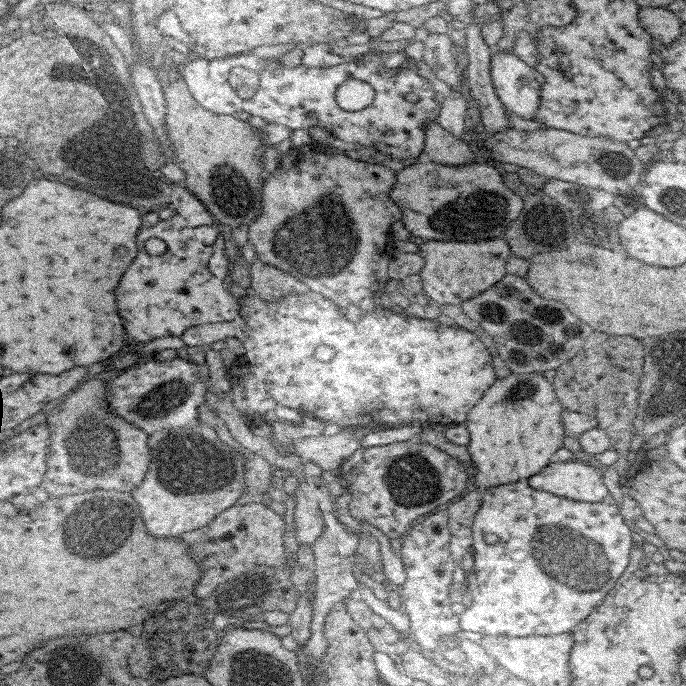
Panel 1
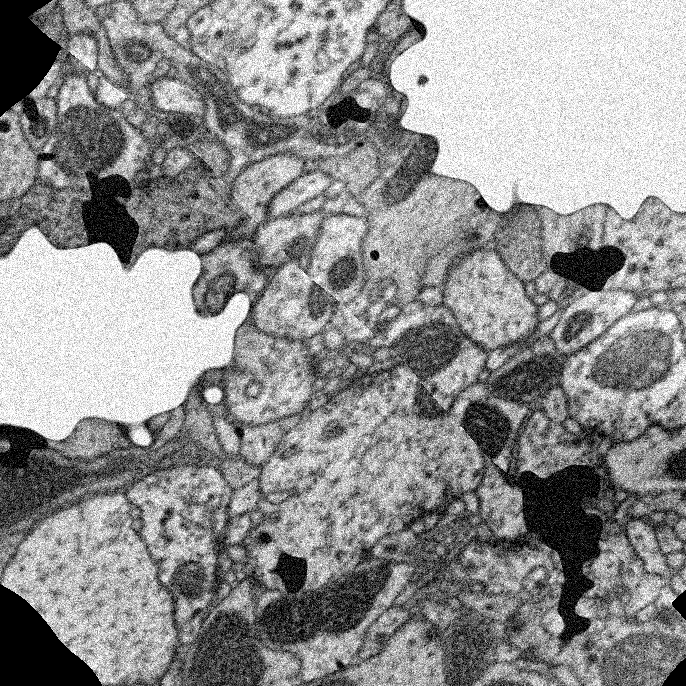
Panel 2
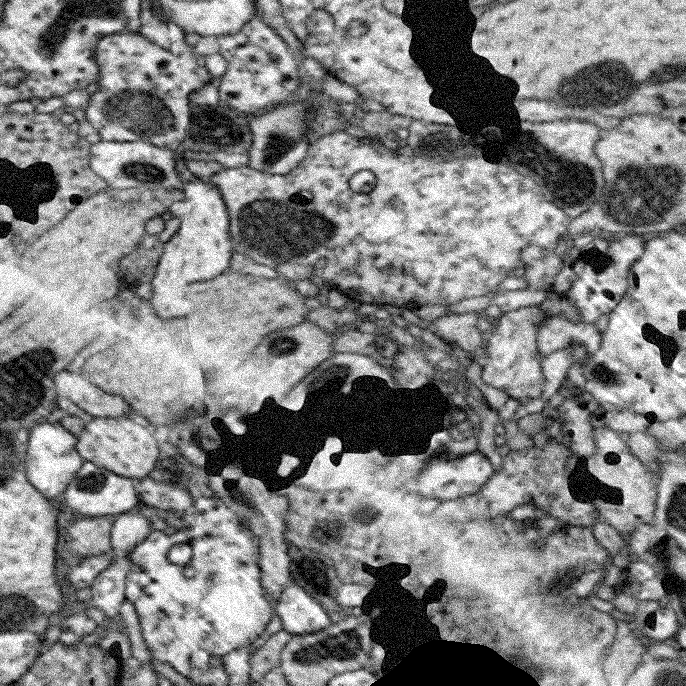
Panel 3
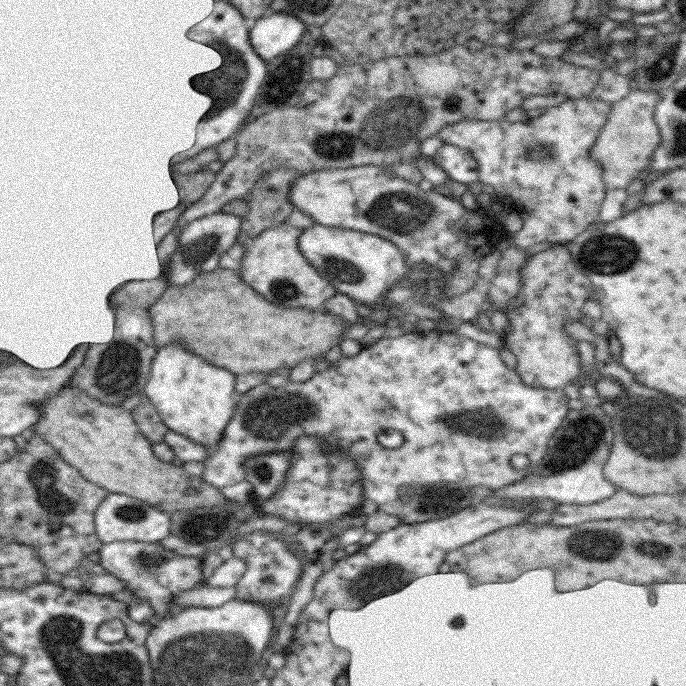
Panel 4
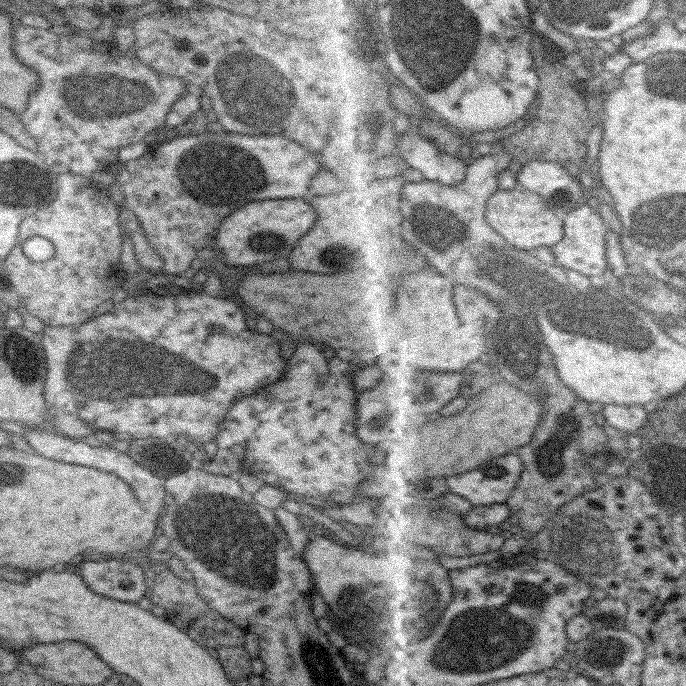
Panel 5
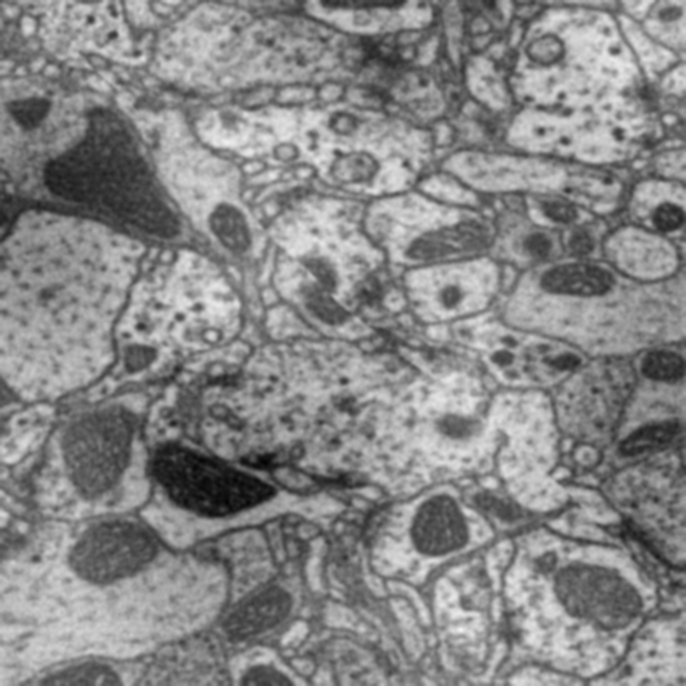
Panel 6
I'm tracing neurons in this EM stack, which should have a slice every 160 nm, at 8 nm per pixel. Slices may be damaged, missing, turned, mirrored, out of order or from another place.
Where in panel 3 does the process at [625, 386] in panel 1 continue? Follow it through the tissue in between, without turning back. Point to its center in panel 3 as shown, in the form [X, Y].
[140, 267]

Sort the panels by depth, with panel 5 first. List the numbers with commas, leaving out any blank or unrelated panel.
5, 4, 3, 2, 6, 1

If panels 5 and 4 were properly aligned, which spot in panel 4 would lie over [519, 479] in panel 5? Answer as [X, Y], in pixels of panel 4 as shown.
[98, 517]

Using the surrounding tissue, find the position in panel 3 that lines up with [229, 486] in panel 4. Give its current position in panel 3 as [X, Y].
[227, 157]

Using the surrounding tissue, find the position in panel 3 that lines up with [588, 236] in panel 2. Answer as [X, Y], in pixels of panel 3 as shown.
[77, 228]

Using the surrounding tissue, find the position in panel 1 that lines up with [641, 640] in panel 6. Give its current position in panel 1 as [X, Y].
[608, 599]

